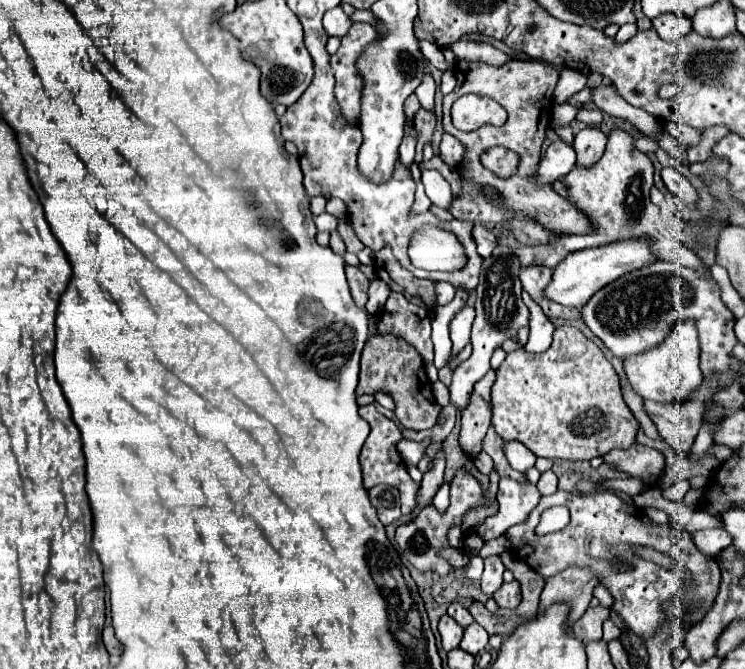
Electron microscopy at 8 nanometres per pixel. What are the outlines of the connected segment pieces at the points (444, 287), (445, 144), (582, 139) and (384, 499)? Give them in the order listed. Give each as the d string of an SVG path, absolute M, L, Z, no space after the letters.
M437 283L435 285L435 305L447 305L451 303L451 285L449 283Z
M447 133L443 135L439 151L441 151L441 159L451 167L455 167L461 161L461 155L465 155L465 149L461 147L461 143L457 143L457 139L453 139Z
M597 127L581 129L575 135L575 141L571 145L575 149L575 155L577 155L575 165L579 165L579 167L595 165L605 151L605 143L607 143L607 137Z
M377 485L369 489L369 499L373 507L377 509L379 521L383 525L389 525L401 517L401 503L399 503L399 491L391 489L389 485Z

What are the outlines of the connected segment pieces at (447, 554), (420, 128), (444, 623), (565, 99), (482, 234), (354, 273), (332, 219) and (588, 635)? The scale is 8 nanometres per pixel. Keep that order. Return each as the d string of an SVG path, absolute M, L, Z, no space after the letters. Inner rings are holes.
M443 547L437 551L439 557L443 557L453 569L461 569L461 567L467 567L469 563L469 555L463 553L461 549L453 549L453 547Z
M421 109L417 113L417 119L415 119L415 127L417 127L417 153L415 153L415 163L419 163L421 159L421 151L423 151L423 143L425 141L431 141L431 135L433 135L433 129L435 129L435 113L429 113L425 109Z
M443 615L439 621L439 635L441 635L443 649L451 651L451 649L459 647L461 639L463 639L463 627L457 627L457 623L453 623L453 619Z
M561 69L559 81L557 81L557 87L553 93L553 101L557 105L569 103L569 99L583 89L583 79L587 79L587 75L573 71L573 69Z
M477 223L475 229L473 229L473 237L475 237L475 243L477 243L477 251L481 257L489 257L497 245L497 237L493 235L493 231L489 227L485 227L483 223Z
M347 265L345 271L347 271L347 281L349 281L351 295L353 295L355 303L357 303L359 307L365 307L365 303L367 303L367 299L369 299L369 297L367 297L369 279L359 271L359 267L351 267L351 265Z
M325 211L325 213L321 213L319 217L315 217L315 225L317 225L319 231L329 231L329 233L333 233L333 231L337 229L337 217Z
M595 607L595 609L587 609L585 615L575 621L573 625L573 631L575 635L583 641L583 643L589 643L589 641L599 641L601 639L601 625L603 621L609 617L609 609L605 607Z

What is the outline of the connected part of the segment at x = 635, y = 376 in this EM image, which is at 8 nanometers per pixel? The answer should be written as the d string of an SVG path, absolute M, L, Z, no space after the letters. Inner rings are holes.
M681 317L671 329L671 333L665 337L665 341L639 355L625 357L623 369L633 391L639 393L643 399L669 403L691 395L703 379L699 369L699 339L697 339L695 323L687 317Z

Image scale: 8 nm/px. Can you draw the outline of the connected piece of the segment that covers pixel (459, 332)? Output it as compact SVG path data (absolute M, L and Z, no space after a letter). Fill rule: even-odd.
M463 305L461 311L455 313L455 317L449 323L451 329L451 341L453 341L453 351L461 351L469 343L471 335L471 323L475 319L475 309L469 305Z

